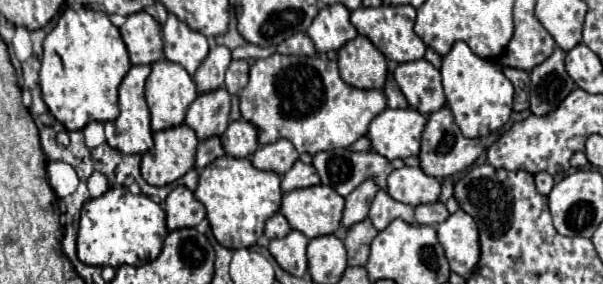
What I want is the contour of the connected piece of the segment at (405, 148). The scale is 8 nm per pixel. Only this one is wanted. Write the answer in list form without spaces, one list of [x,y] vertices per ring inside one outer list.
[[[384,109],[368,127],[368,141],[372,145],[372,151],[378,155],[384,155],[390,163],[394,159],[408,159],[412,155],[418,155],[420,151],[420,133],[424,129],[426,119],[414,111],[414,109]]]

